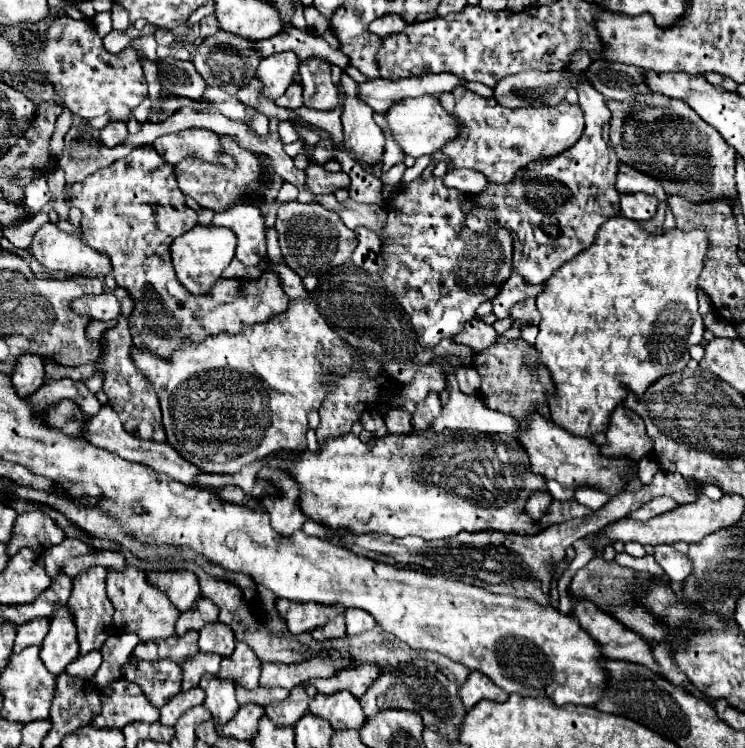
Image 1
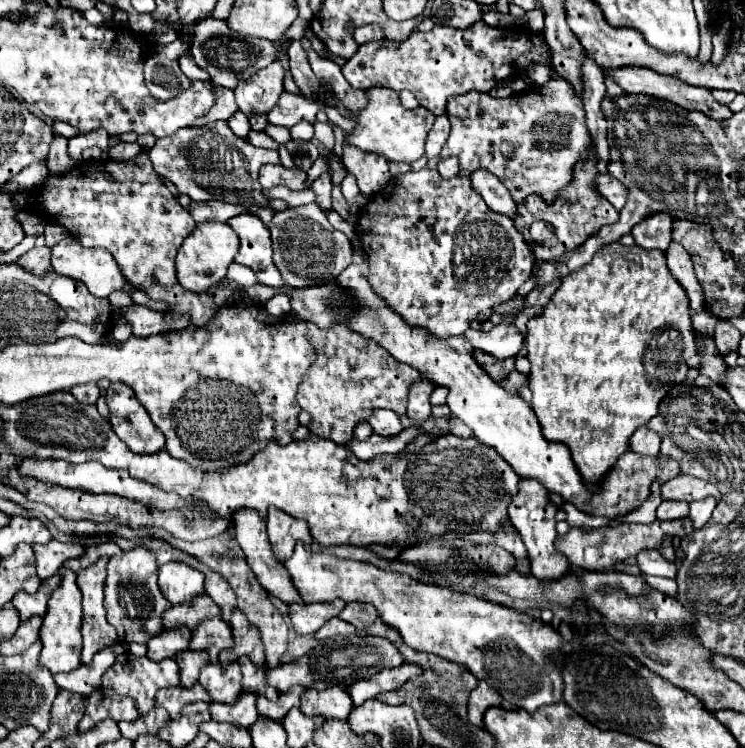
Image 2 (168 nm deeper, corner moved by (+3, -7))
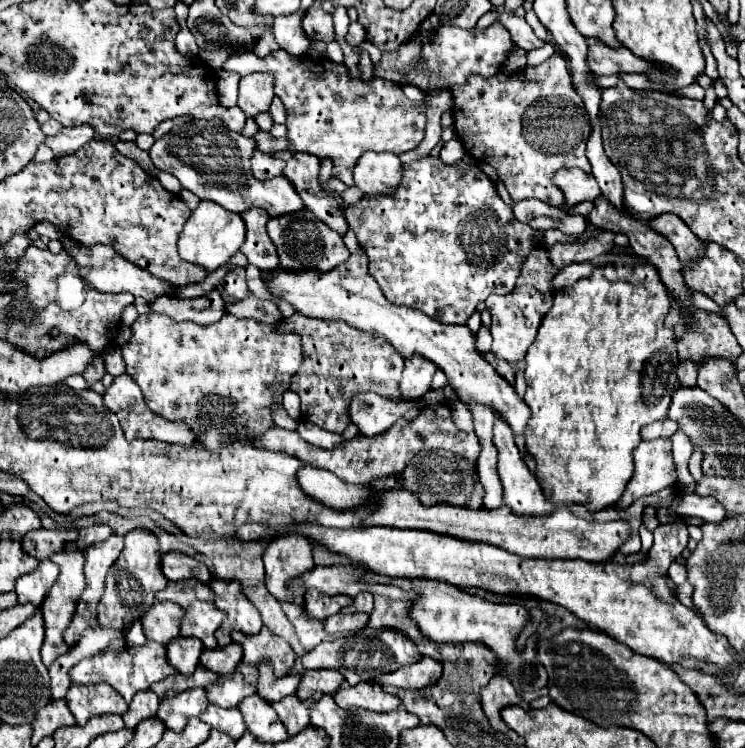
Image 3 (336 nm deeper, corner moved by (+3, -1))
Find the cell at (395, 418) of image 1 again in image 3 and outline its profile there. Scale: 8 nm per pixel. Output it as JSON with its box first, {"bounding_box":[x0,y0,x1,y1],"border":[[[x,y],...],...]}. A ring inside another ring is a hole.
{"bounding_box":[349,392,417,436],"border":[[[373,392],[357,394],[349,406],[351,422],[359,426],[359,432],[365,436],[375,436],[389,430],[403,414],[411,408],[417,408],[417,402],[405,400],[387,400]]]}

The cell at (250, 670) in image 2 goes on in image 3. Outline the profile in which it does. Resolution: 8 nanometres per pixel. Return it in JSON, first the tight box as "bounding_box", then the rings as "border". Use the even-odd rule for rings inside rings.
{"bounding_box":[231,626,297,678],"border":[[[265,626],[255,636],[245,636],[239,630],[233,630],[231,638],[235,644],[241,644],[245,664],[257,666],[261,662],[267,662],[273,668],[277,678],[285,676],[297,658],[293,654],[291,646],[285,640],[281,640],[279,636],[271,634]]]}

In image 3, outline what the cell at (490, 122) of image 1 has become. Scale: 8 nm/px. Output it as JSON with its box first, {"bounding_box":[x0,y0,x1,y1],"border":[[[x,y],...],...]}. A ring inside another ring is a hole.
{"bounding_box":[451,54,591,210],"border":[[[553,54],[543,64],[533,68],[523,68],[519,74],[513,76],[503,76],[503,74],[491,78],[471,76],[467,84],[453,86],[451,94],[453,94],[453,118],[455,118],[453,130],[457,138],[465,144],[465,150],[473,158],[483,160],[497,170],[503,186],[507,188],[513,200],[537,198],[549,206],[569,210],[569,204],[565,204],[565,196],[561,196],[561,190],[553,184],[553,172],[571,166],[591,172],[591,164],[585,156],[585,144],[591,126],[585,106],[571,86],[571,76],[565,56]]]}

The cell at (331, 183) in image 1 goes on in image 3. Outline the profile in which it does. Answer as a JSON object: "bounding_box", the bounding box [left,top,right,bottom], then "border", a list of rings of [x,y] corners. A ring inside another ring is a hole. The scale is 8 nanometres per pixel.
{"bounding_box":[251,150,285,180],"border":[[[257,150],[251,158],[253,162],[253,174],[259,178],[259,180],[271,180],[275,176],[281,176],[281,172],[285,170],[285,160],[281,158],[275,158],[271,154],[265,154],[261,150]]]}

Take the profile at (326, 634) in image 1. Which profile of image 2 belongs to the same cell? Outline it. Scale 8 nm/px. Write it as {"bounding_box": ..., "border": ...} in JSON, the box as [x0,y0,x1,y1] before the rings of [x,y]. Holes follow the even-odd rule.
{"bounding_box":[317,618,355,638],"border":[[[331,618],[331,620],[317,632],[317,636],[319,636],[319,638],[331,638],[331,636],[337,636],[337,634],[347,636],[347,634],[353,634],[353,632],[355,632],[355,628],[353,628],[351,624],[343,622],[343,620],[339,620],[339,618]]]}

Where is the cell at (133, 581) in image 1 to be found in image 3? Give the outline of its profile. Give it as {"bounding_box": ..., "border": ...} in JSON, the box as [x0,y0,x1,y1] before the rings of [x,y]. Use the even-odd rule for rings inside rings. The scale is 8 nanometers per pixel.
{"bounding_box":[97,530,167,630],"border":[[[131,530],[125,534],[125,548],[107,574],[107,586],[97,608],[97,618],[103,628],[127,630],[153,606],[157,592],[167,586],[167,580],[159,568],[159,558],[159,544],[153,532]]]}

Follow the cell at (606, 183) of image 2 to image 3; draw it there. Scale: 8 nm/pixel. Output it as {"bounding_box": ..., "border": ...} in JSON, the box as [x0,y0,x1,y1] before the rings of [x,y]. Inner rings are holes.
{"bounding_box":[553,168,601,206],"border":[[[563,168],[553,176],[553,182],[565,192],[565,200],[569,206],[595,200],[601,196],[597,180],[593,180],[591,174],[581,172],[579,168]]]}

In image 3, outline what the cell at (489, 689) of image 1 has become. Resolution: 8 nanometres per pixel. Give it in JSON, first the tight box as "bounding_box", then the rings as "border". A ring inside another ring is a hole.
{"bounding_box":[481,676,521,732],"border":[[[493,676],[493,680],[489,680],[489,684],[485,688],[481,688],[481,706],[483,712],[489,720],[489,724],[493,724],[493,728],[497,728],[497,732],[509,732],[509,728],[503,724],[499,710],[503,706],[511,706],[511,704],[521,704],[521,698],[517,696],[517,690],[513,688],[513,684],[509,680],[505,680],[503,676]]]}

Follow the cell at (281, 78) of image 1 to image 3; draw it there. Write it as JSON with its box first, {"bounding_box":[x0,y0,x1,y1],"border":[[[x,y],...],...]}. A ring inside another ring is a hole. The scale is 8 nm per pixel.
{"bounding_box":[239,74,273,118],"border":[[[249,74],[239,82],[239,108],[249,118],[267,112],[273,96],[273,76],[269,74]]]}

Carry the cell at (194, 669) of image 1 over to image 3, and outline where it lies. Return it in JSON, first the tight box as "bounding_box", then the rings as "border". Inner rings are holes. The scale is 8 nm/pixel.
{"bounding_box":[167,638,203,676],"border":[[[177,638],[167,644],[167,660],[173,664],[183,676],[191,676],[199,664],[199,656],[203,652],[203,644],[197,638]]]}

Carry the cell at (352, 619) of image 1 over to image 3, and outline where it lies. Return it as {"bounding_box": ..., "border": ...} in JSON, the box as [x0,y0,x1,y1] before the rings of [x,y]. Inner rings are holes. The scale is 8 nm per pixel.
{"bounding_box":[341,592,373,614],"border":[[[361,592],[361,594],[357,594],[357,596],[353,598],[353,604],[349,604],[349,606],[347,606],[345,610],[341,610],[341,612],[345,612],[345,614],[353,614],[353,612],[371,614],[371,610],[373,610],[373,594]]]}

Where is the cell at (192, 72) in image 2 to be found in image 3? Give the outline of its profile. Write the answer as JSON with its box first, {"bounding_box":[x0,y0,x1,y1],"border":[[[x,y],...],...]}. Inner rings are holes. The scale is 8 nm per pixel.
{"bounding_box":[223,50,425,186],"border":[[[275,50],[265,58],[255,54],[235,54],[223,64],[225,72],[247,76],[251,72],[269,72],[275,76],[275,94],[287,108],[287,138],[291,152],[315,152],[333,160],[333,174],[348,186],[354,186],[353,166],[367,150],[401,154],[415,148],[425,138],[425,104],[411,102],[401,86],[375,78],[371,82],[351,80],[343,64],[327,58],[293,56]]]}

